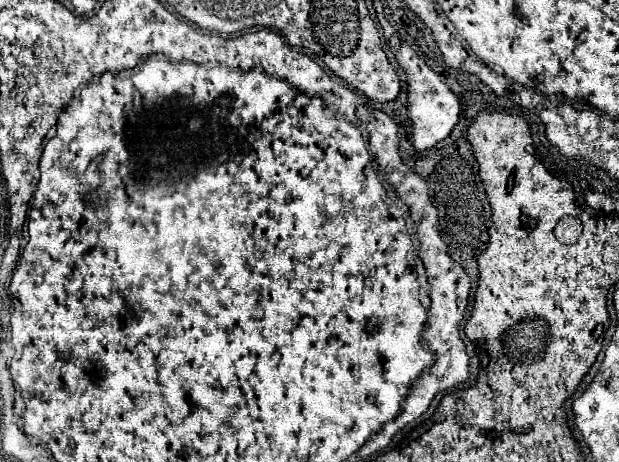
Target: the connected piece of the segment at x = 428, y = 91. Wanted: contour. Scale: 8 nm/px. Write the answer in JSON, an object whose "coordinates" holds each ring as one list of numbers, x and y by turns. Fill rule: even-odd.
{"coordinates":[[392,34,388,38,388,44,390,44,392,52,396,54,396,58,408,78,408,114,412,120,412,144,416,150,428,150,434,144,438,144,440,140,448,138,448,134,456,126,456,122,460,118,460,100,448,88,448,84,444,82,444,76,434,72,424,62,424,58,420,58,416,54,416,50,412,50,410,42,400,40,396,34]]}

